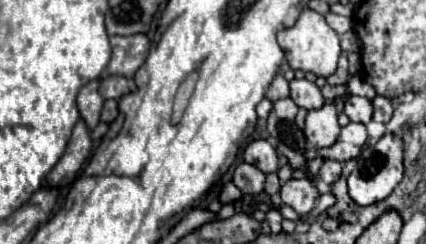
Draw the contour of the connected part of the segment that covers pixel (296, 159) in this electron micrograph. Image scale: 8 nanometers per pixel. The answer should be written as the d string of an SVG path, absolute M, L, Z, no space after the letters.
M281 98L273 104L269 118L267 118L267 130L271 134L271 142L275 144L277 152L287 156L291 166L297 170L303 170L305 166L305 136L303 132L295 126L295 114L297 106L291 98Z

